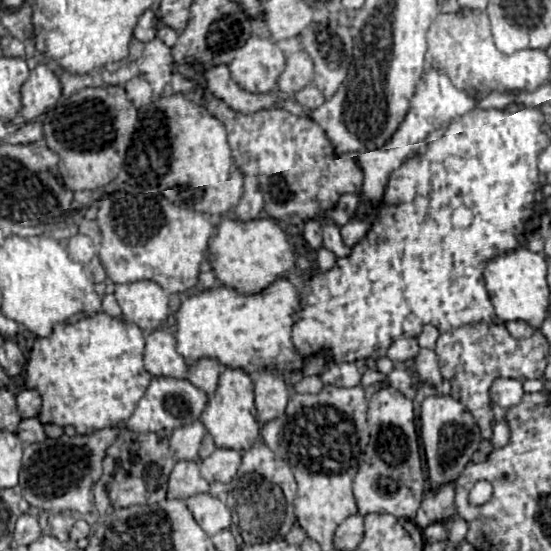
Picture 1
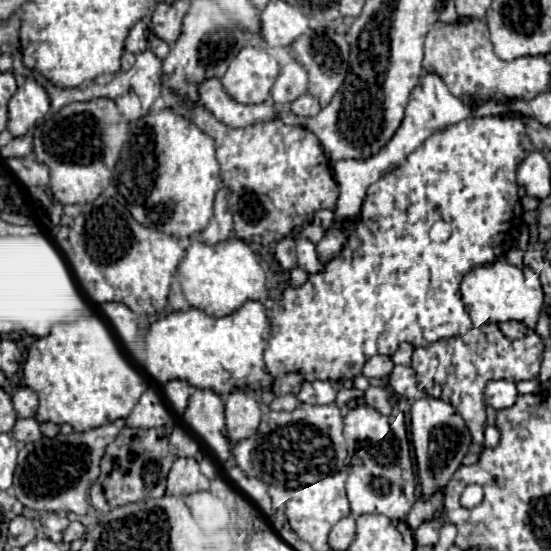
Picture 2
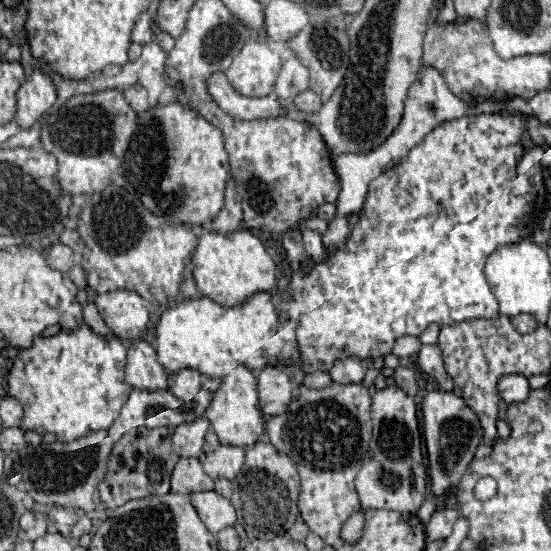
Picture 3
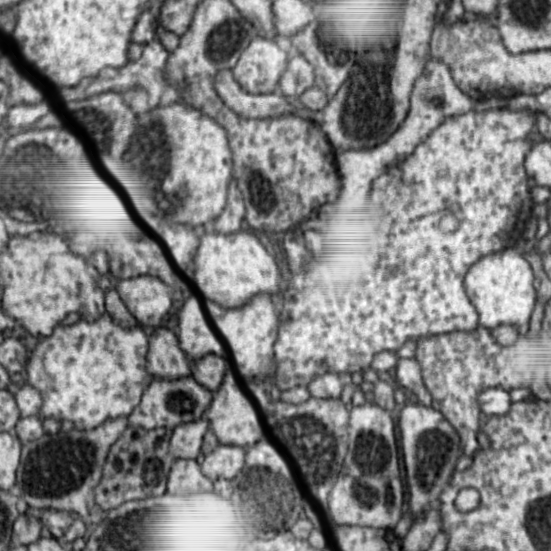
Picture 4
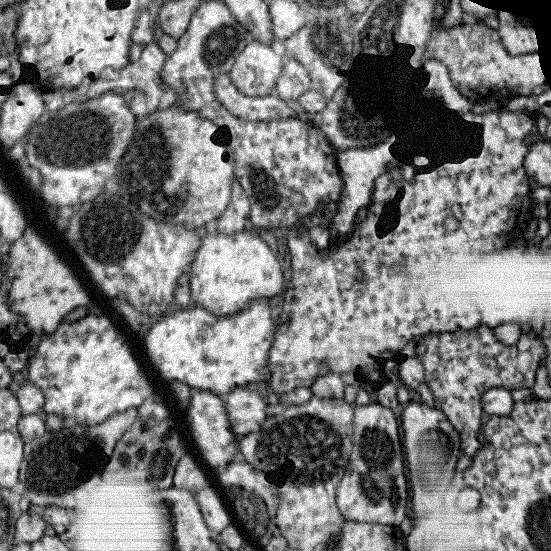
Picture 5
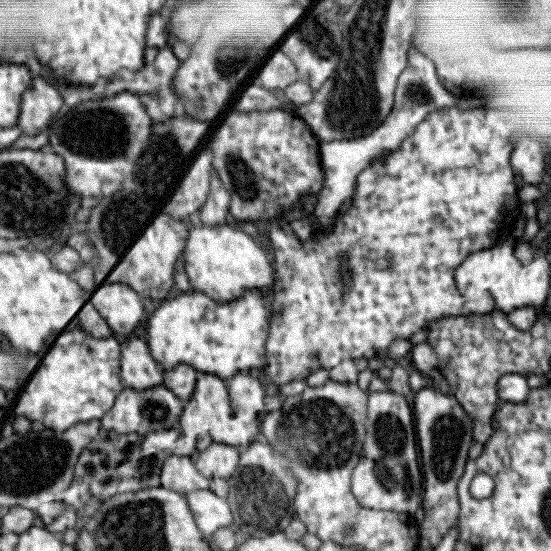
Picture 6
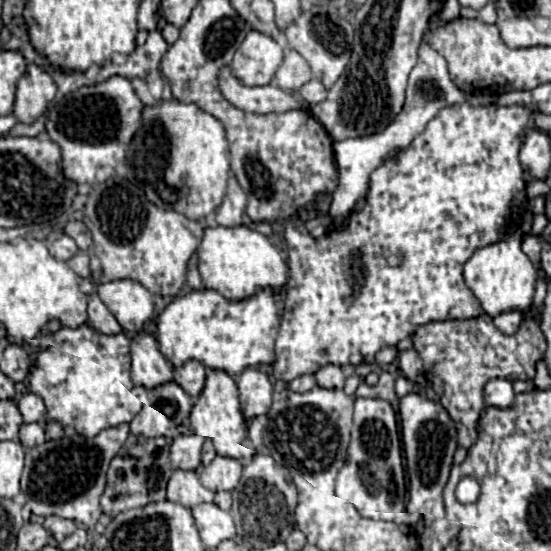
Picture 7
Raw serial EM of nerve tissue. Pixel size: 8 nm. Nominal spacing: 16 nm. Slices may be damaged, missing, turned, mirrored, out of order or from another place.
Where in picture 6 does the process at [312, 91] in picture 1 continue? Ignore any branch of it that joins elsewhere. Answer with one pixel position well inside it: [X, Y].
[300, 93]

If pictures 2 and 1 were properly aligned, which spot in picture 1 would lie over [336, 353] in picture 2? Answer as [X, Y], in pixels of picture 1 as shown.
[363, 335]

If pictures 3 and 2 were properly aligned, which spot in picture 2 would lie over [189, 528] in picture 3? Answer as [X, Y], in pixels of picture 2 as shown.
[184, 531]

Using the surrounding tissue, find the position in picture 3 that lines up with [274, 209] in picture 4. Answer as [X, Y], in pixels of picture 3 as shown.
[273, 210]

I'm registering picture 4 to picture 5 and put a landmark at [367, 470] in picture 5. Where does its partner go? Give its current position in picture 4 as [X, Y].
[361, 474]

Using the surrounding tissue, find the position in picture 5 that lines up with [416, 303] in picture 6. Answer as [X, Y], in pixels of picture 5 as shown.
[426, 307]

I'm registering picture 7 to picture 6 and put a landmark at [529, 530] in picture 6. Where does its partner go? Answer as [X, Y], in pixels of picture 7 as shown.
[514, 535]

